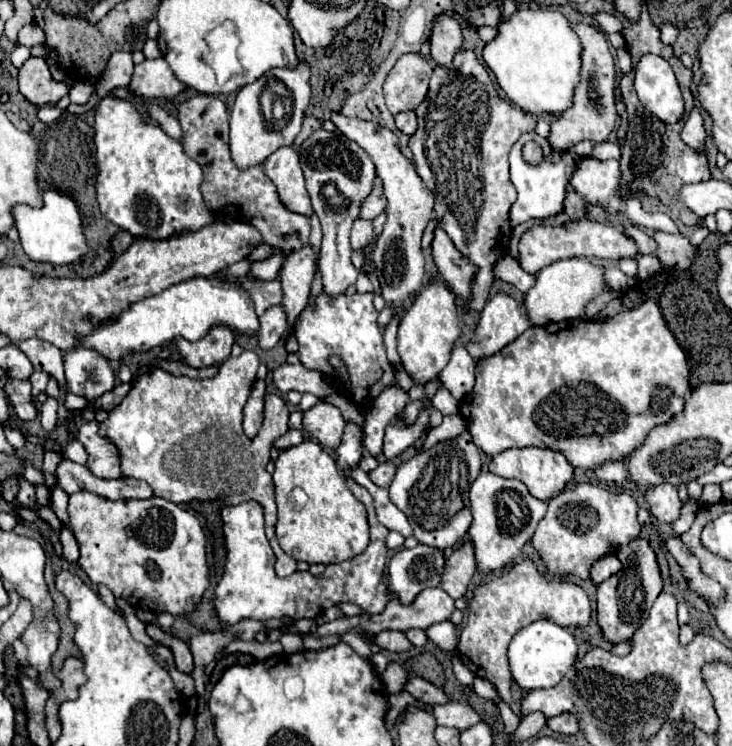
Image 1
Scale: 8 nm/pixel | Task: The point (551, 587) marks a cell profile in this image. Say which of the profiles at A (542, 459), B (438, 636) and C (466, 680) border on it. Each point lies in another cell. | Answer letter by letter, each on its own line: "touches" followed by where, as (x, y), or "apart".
A: apart
B: touches (457, 640)
C: touches (465, 664)

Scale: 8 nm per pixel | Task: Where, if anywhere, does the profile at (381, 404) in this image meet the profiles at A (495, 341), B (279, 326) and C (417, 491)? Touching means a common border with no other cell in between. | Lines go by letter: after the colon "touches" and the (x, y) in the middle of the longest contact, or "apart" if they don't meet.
A: apart
B: apart
C: apart

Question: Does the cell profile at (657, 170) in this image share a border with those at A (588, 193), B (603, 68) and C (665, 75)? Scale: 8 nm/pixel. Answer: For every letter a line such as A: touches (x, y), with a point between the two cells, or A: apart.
A: touches (620, 179)
B: touches (616, 88)
C: touches (652, 112)

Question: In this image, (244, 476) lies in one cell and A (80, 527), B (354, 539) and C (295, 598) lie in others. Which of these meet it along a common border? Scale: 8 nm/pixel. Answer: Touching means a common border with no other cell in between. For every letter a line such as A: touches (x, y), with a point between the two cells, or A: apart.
A: touches (169, 500)
B: touches (277, 520)
C: touches (265, 535)

